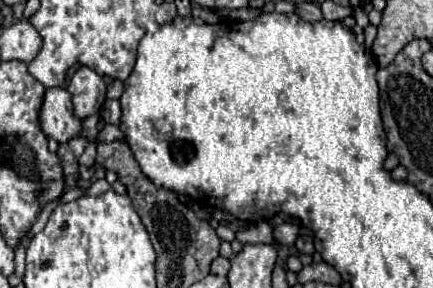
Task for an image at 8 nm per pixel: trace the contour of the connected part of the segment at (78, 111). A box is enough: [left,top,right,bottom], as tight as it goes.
[67,66,107,120]

